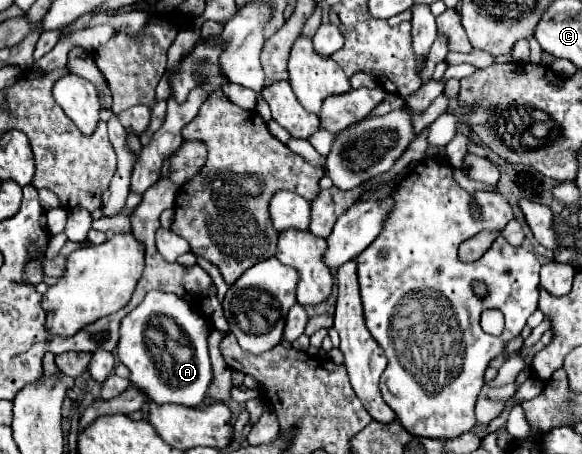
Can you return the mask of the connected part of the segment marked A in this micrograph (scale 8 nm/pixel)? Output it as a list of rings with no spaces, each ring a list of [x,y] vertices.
[[[149,291],[145,299],[121,321],[121,341],[117,355],[119,361],[131,371],[131,385],[145,393],[151,403],[197,407],[213,379],[207,337],[207,321],[189,301],[179,299],[173,293]]]

